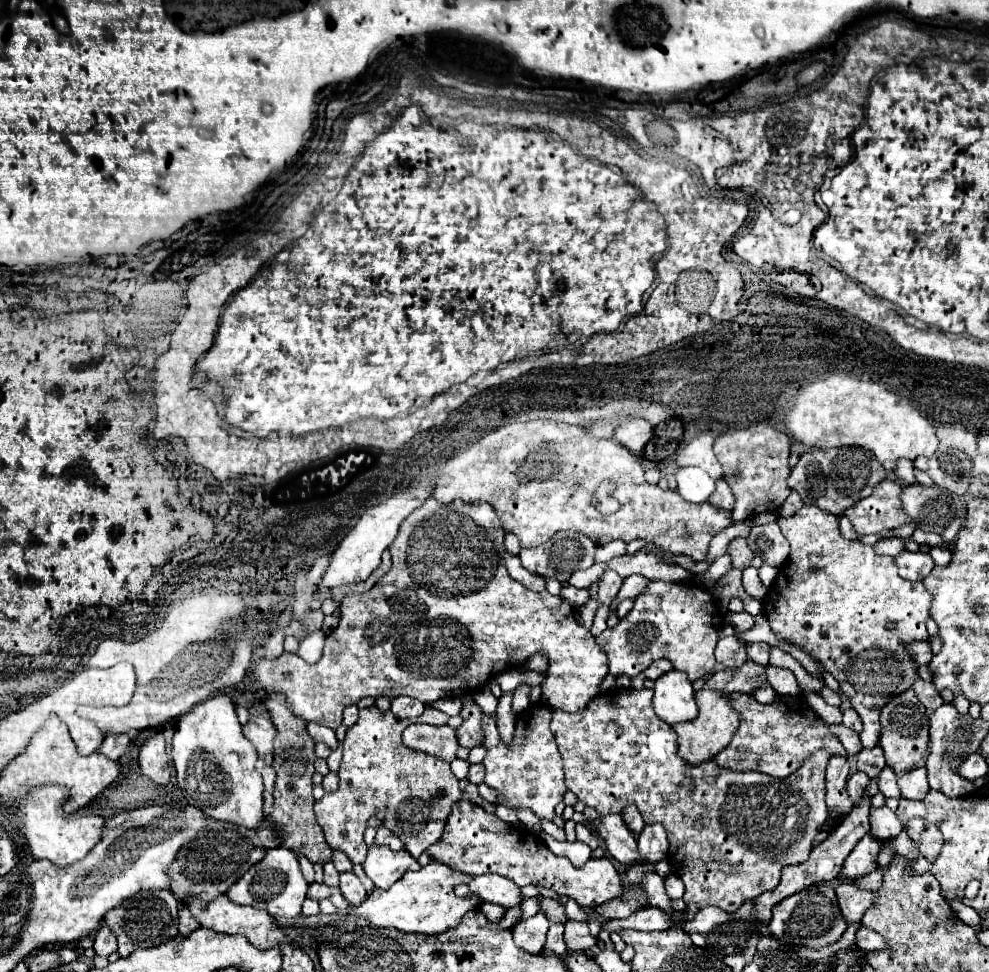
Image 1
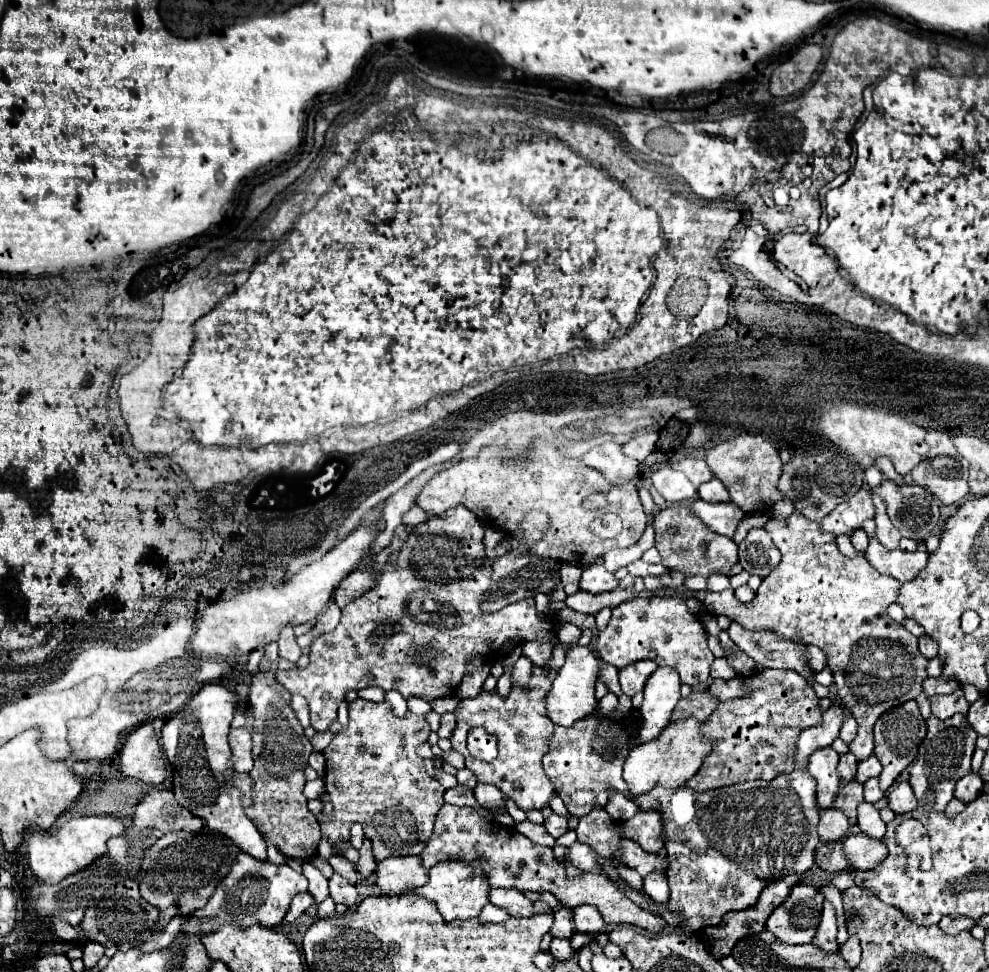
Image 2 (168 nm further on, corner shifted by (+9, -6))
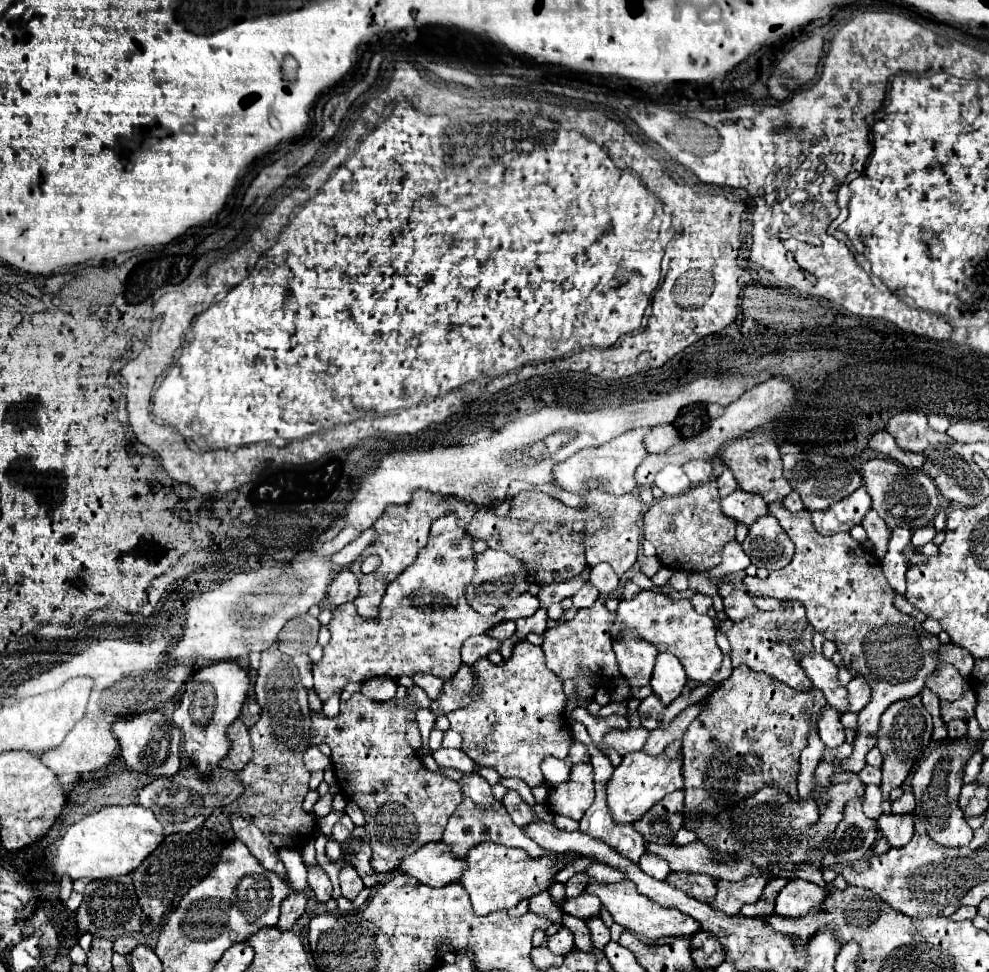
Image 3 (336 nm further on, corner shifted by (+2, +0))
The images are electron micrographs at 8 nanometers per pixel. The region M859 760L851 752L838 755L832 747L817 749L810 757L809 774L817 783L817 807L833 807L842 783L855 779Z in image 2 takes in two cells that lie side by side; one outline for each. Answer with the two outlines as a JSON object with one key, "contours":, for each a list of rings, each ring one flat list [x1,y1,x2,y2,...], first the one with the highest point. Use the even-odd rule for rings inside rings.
{"contours":[[[832,747,817,749,810,757,809,774,817,783,817,807,833,807,837,792,842,785,838,774,839,755]],[[851,752,839,755,838,774,842,783,855,779,858,762,859,760,856,760,856,757]]]}

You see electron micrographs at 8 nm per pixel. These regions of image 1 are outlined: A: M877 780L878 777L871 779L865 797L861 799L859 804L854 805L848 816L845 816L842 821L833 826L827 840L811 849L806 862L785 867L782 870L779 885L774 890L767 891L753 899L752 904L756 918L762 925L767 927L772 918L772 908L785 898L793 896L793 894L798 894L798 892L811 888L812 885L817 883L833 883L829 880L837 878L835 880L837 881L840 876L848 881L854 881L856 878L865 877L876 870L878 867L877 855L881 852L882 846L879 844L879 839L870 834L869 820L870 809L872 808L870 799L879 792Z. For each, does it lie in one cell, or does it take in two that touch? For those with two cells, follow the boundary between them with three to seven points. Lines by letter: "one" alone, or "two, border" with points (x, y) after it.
A: two, border (869, 833), (848, 853), (842, 863), (840, 875)

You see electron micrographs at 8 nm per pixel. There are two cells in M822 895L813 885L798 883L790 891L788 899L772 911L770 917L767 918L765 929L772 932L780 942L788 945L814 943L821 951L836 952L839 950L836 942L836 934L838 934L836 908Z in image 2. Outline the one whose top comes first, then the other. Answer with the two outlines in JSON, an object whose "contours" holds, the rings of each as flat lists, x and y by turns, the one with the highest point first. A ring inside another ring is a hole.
{"contours":[[[798,883,792,888,785,902,782,902,776,910,767,918,765,929,772,932,780,942,788,945,801,945,813,943,820,919,822,917,824,896,813,885]],[[824,900,820,924,818,925,816,935,813,937,813,943,821,951,831,953,839,950,839,945,836,942,836,934,838,934,836,919,836,908,832,906,832,902]]]}

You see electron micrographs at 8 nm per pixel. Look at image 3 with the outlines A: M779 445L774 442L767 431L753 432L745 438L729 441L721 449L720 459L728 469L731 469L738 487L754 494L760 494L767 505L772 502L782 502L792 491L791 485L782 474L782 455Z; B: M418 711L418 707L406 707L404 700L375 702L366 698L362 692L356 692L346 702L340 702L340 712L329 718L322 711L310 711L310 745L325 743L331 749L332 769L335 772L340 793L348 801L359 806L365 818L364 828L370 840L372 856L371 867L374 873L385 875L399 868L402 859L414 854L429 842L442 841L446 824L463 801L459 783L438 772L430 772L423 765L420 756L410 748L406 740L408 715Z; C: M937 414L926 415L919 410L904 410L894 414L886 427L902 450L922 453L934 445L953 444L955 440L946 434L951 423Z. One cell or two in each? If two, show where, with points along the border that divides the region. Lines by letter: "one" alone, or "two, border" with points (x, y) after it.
A: one
B: one
C: two, border (927, 415), (927, 422), (935, 430), (945, 433)

